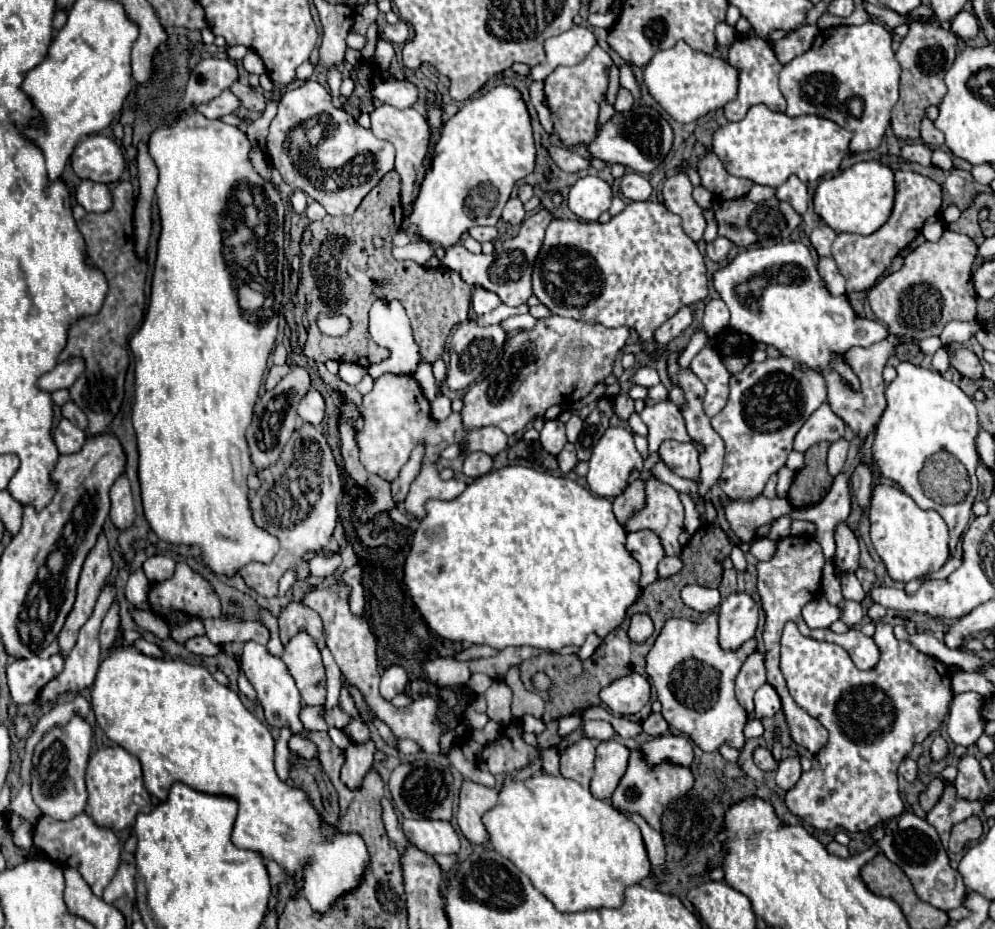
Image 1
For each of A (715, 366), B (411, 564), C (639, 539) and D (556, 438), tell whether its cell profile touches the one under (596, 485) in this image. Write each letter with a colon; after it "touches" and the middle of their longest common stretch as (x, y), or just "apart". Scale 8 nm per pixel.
A: apart
B: touches (595, 493)
C: apart
D: apart

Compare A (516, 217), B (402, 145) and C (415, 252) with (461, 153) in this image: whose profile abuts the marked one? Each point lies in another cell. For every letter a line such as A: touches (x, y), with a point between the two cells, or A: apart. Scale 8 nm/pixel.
A: touches (503, 207)
B: touches (415, 197)
C: touches (424, 241)

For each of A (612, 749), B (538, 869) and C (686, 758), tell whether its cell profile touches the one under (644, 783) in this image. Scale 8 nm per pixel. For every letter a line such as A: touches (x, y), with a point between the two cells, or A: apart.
A: touches (621, 777)
B: touches (617, 809)
C: touches (660, 762)

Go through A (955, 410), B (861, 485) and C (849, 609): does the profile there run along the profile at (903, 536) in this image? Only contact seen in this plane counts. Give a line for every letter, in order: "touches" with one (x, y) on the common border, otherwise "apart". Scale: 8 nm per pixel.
A: touches (924, 509)
B: touches (870, 498)
C: apart

